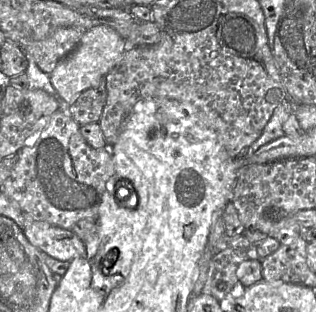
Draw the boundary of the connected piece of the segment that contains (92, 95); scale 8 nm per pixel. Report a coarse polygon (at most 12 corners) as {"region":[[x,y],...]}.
{"region":[[103,78],[66,109],[79,125],[99,123],[106,96]]}

